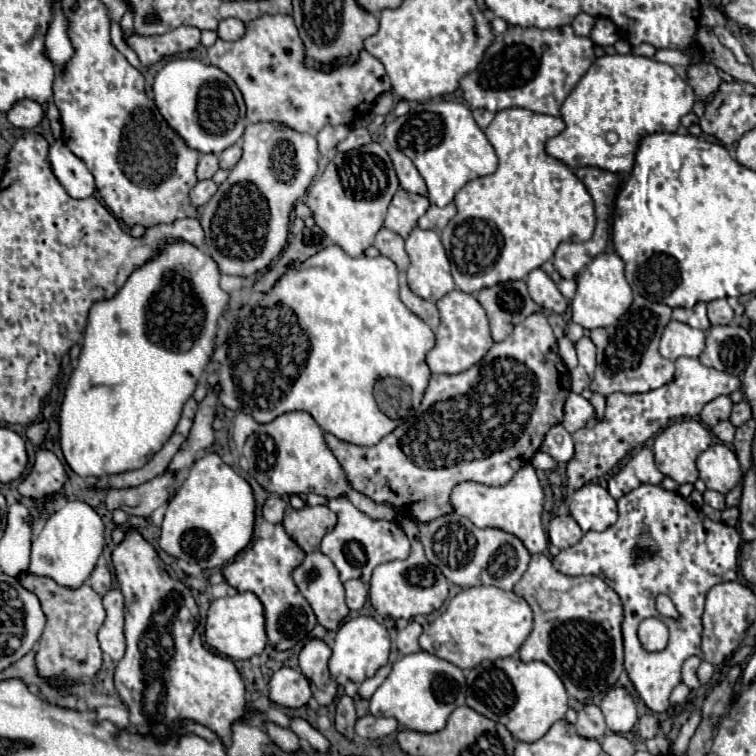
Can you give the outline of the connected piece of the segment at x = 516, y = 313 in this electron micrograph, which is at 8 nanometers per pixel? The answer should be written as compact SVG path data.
M511 280L495 284L491 288L483 288L479 290L477 300L487 312L495 342L505 340L515 324L525 320L529 314L543 310L527 294L525 280Z

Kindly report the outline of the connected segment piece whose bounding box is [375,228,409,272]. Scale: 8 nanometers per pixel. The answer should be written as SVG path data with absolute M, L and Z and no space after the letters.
M381 228L377 232L377 236L375 236L375 248L383 256L387 256L389 260L393 260L395 266L399 268L399 272L405 272L407 270L409 256L405 252L405 240L399 234L395 234L395 232L387 230L387 228Z

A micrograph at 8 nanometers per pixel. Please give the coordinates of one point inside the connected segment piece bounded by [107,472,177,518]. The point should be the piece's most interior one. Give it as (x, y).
(140, 501)

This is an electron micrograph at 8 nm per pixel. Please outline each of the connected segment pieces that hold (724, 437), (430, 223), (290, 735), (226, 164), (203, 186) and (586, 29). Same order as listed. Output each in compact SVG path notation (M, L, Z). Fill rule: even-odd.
M723 420L723 422L715 424L711 430L713 430L713 434L715 434L723 444L731 444L731 442L733 442L735 426L733 426L729 420Z
M449 204L445 208L439 208L439 206L429 206L429 210L419 218L419 228L427 228L427 230L435 230L435 232L441 232L447 222L455 216L455 204Z
M265 722L265 730L267 730L269 738L273 740L273 744L277 744L281 750L295 752L299 748L299 744L297 744L299 738L289 728L281 728L275 722Z
M233 144L231 148L227 148L219 154L219 166L225 170L231 170L239 162L239 158L241 158L241 146Z
M201 180L195 184L195 188L191 190L191 202L197 206L197 208L203 208L209 198L217 192L217 184L213 180Z
M581 12L579 16L575 16L575 20L571 22L571 26L573 26L573 30L575 30L577 36L589 36L593 24L595 24L595 18L589 16L589 14L585 14L585 12Z

